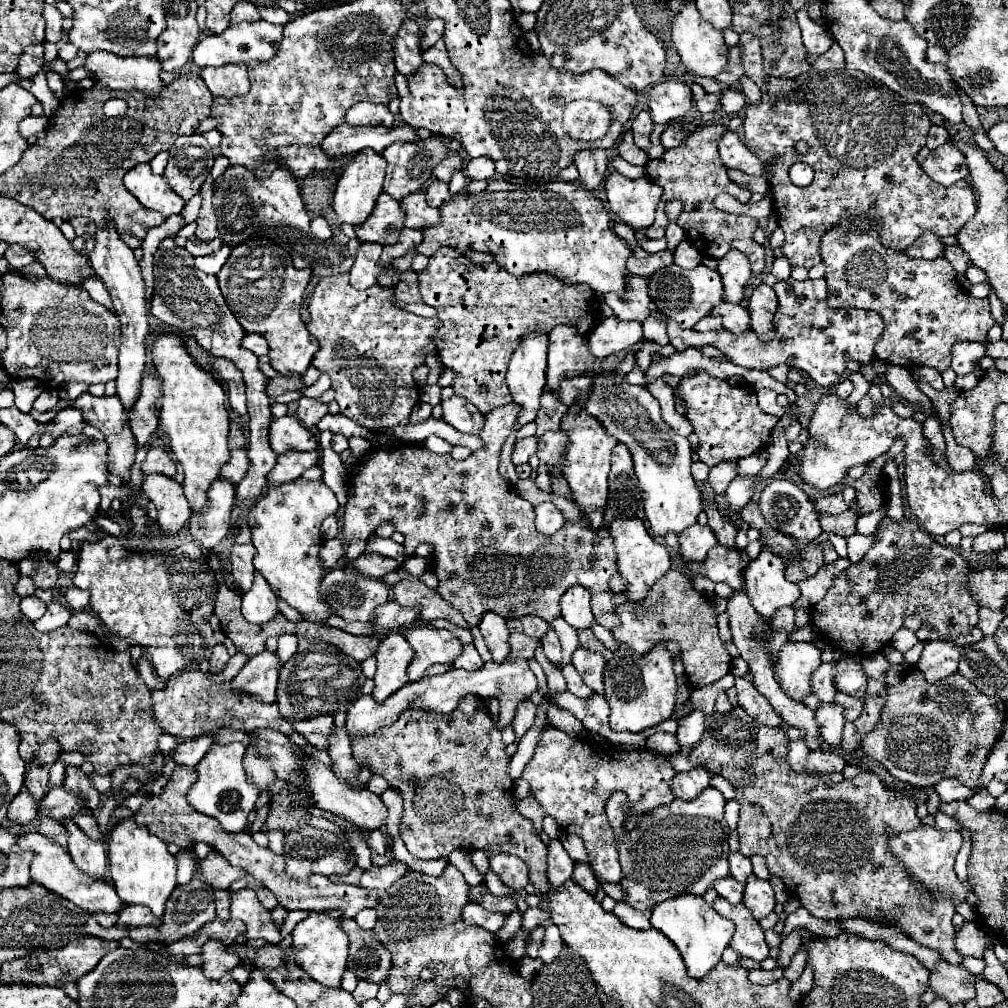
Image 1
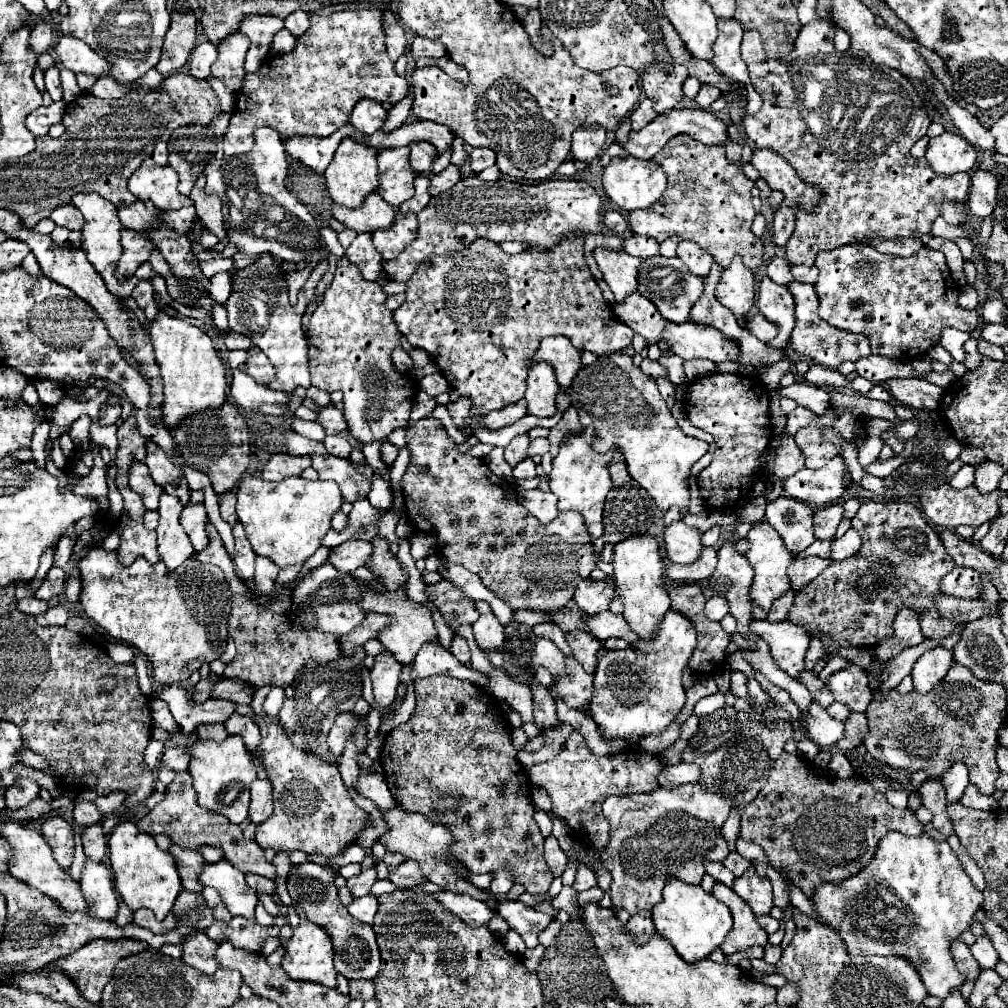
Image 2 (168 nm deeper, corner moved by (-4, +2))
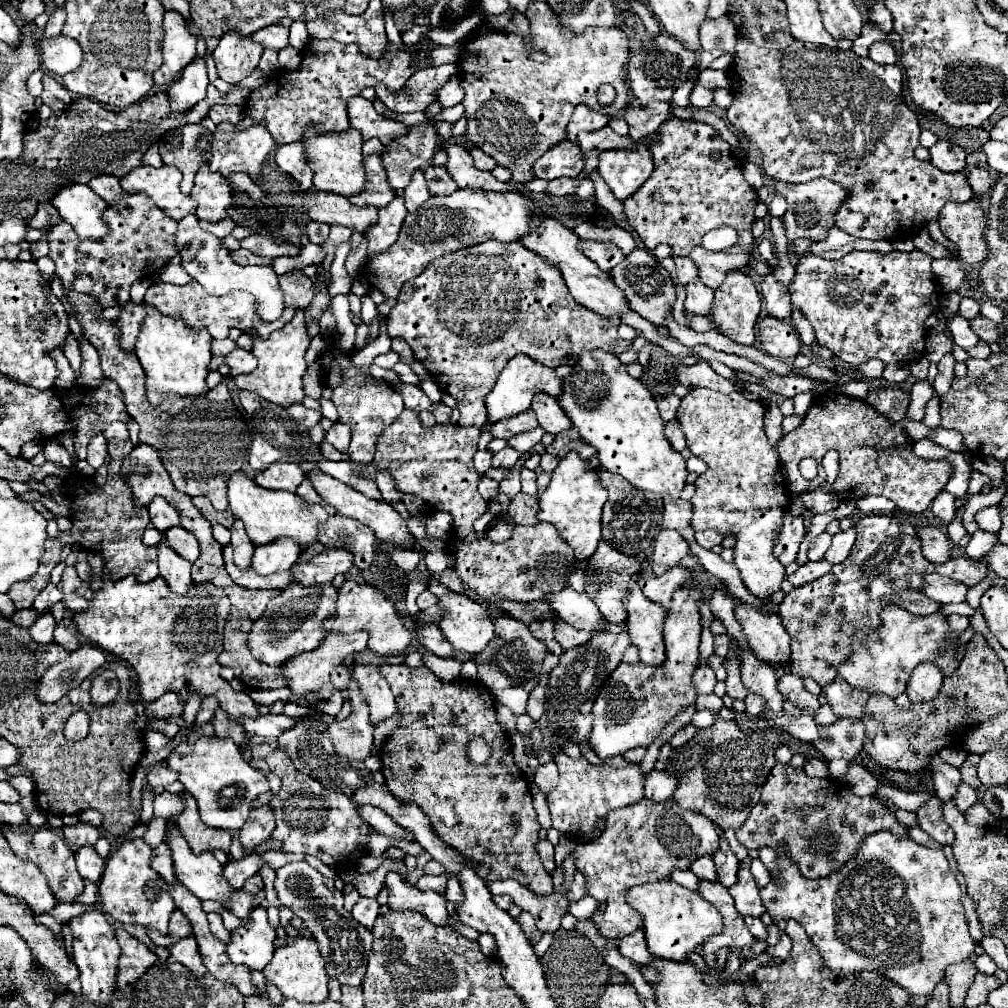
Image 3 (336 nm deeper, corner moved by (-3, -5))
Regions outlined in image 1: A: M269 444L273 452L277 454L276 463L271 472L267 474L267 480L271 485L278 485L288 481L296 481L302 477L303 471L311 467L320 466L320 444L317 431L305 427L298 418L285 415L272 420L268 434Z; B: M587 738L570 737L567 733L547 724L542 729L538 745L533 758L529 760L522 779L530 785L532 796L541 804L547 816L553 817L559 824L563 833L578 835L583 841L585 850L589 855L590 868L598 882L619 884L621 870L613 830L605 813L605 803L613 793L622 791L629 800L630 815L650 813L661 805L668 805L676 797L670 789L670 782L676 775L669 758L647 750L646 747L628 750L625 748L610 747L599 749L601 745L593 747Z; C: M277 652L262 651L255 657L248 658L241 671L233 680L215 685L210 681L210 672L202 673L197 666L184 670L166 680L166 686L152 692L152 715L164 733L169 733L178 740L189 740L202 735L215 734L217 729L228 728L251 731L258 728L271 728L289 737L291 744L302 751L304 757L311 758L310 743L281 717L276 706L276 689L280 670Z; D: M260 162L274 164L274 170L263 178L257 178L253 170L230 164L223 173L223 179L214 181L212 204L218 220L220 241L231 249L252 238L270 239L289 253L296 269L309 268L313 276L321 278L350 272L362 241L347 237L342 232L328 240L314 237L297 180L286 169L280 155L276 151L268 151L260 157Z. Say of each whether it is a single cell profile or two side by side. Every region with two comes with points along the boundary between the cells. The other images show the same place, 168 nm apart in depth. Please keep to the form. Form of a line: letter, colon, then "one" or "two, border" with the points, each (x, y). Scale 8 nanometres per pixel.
A: two, border (319, 450), (295, 451), (292, 449), (277, 454)
B: one
C: two, border (230, 682), (229, 686), (235, 692), (254, 695), (259, 700), (274, 705)
D: one

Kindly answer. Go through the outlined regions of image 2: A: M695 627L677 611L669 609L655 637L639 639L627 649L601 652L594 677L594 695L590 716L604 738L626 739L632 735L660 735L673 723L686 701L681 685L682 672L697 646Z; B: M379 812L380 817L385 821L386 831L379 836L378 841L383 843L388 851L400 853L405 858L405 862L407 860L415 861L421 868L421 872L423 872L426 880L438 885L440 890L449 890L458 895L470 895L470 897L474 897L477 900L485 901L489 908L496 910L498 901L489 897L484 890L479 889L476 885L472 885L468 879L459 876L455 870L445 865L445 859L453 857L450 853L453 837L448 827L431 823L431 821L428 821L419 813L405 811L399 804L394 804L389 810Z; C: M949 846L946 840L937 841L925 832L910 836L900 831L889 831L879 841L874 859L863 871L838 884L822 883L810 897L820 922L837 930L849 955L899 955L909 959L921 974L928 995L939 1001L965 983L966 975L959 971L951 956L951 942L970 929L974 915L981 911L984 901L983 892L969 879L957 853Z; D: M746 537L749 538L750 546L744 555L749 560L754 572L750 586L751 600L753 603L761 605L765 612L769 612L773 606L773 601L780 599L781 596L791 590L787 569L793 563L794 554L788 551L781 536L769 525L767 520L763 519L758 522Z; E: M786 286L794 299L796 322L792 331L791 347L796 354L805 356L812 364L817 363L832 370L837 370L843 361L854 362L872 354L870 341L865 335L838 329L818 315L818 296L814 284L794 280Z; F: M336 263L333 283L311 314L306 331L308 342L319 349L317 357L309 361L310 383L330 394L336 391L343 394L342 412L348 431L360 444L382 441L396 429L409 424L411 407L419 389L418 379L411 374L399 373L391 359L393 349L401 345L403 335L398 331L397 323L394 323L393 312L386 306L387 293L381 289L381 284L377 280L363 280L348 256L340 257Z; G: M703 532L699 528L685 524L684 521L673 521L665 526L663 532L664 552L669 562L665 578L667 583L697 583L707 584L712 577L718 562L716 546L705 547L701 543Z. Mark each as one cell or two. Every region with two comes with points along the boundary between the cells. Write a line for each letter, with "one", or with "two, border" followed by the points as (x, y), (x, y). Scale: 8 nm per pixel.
A: one
B: one
C: one
D: one
E: one
F: one
G: two, border (705, 547), (693, 562), (675, 563), (671, 561), (669, 563)

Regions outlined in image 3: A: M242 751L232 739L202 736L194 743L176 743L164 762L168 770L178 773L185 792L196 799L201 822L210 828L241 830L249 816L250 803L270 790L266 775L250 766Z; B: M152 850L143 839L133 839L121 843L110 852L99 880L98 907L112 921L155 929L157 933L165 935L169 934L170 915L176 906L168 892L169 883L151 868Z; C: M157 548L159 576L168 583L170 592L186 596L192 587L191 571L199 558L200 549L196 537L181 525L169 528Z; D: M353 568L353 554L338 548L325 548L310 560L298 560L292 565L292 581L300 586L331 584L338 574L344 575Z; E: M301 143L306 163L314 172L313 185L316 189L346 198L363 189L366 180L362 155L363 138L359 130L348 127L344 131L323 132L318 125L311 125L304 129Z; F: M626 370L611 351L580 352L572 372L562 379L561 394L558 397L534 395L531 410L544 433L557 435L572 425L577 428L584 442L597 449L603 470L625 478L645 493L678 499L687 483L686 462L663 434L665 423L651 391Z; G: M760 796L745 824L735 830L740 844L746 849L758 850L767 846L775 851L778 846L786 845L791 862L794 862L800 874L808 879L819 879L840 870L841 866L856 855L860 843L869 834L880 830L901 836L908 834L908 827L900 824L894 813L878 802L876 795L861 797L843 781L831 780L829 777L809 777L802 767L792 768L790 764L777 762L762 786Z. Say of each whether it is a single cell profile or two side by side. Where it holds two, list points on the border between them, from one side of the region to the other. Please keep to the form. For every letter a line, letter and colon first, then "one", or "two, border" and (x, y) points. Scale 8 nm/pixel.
A: one
B: one
C: two, border (162, 542), (165, 542), (179, 555), (192, 563)
D: one
E: one
F: two, border (557, 397), (559, 406), (573, 424)
G: one

